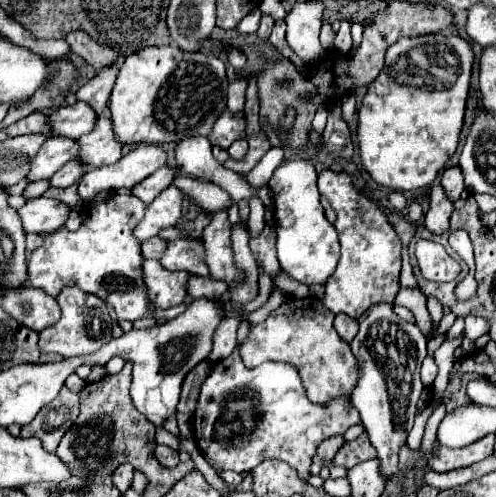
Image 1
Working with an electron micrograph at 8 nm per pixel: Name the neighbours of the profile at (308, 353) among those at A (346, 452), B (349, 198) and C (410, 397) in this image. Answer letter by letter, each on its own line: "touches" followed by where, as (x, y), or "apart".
A: apart
B: touches (327, 307)
C: touches (357, 368)

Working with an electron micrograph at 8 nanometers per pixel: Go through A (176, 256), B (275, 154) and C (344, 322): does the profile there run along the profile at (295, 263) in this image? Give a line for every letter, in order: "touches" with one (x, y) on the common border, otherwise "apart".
A: apart
B: touches (273, 173)
C: apart

